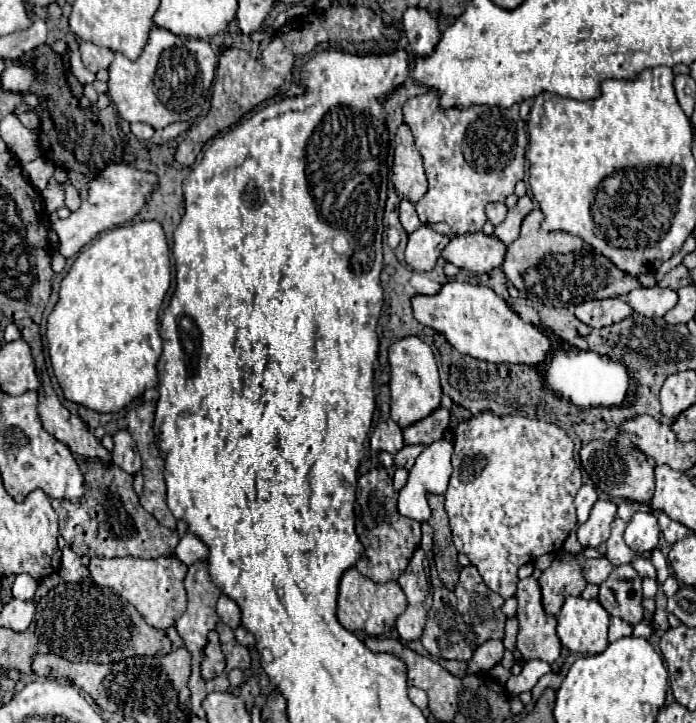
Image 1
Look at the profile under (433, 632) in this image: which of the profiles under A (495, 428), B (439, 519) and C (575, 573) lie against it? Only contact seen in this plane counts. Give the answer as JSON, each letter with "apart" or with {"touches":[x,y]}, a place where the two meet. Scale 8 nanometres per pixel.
{"A":{"touches":[486,584]},"B":{"touches":[454,585]},"C":"apart"}

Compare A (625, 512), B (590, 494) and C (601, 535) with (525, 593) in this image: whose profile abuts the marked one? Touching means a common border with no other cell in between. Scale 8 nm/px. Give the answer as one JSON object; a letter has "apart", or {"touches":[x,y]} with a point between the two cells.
{"A":"apart","B":"apart","C":"apart"}

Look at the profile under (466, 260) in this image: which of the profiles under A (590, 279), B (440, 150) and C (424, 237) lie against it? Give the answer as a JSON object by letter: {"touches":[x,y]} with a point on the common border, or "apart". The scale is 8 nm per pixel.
{"A":{"touches":[504,256]},"B":{"touches":[466,233]},"C":{"touches":[446,245]}}

